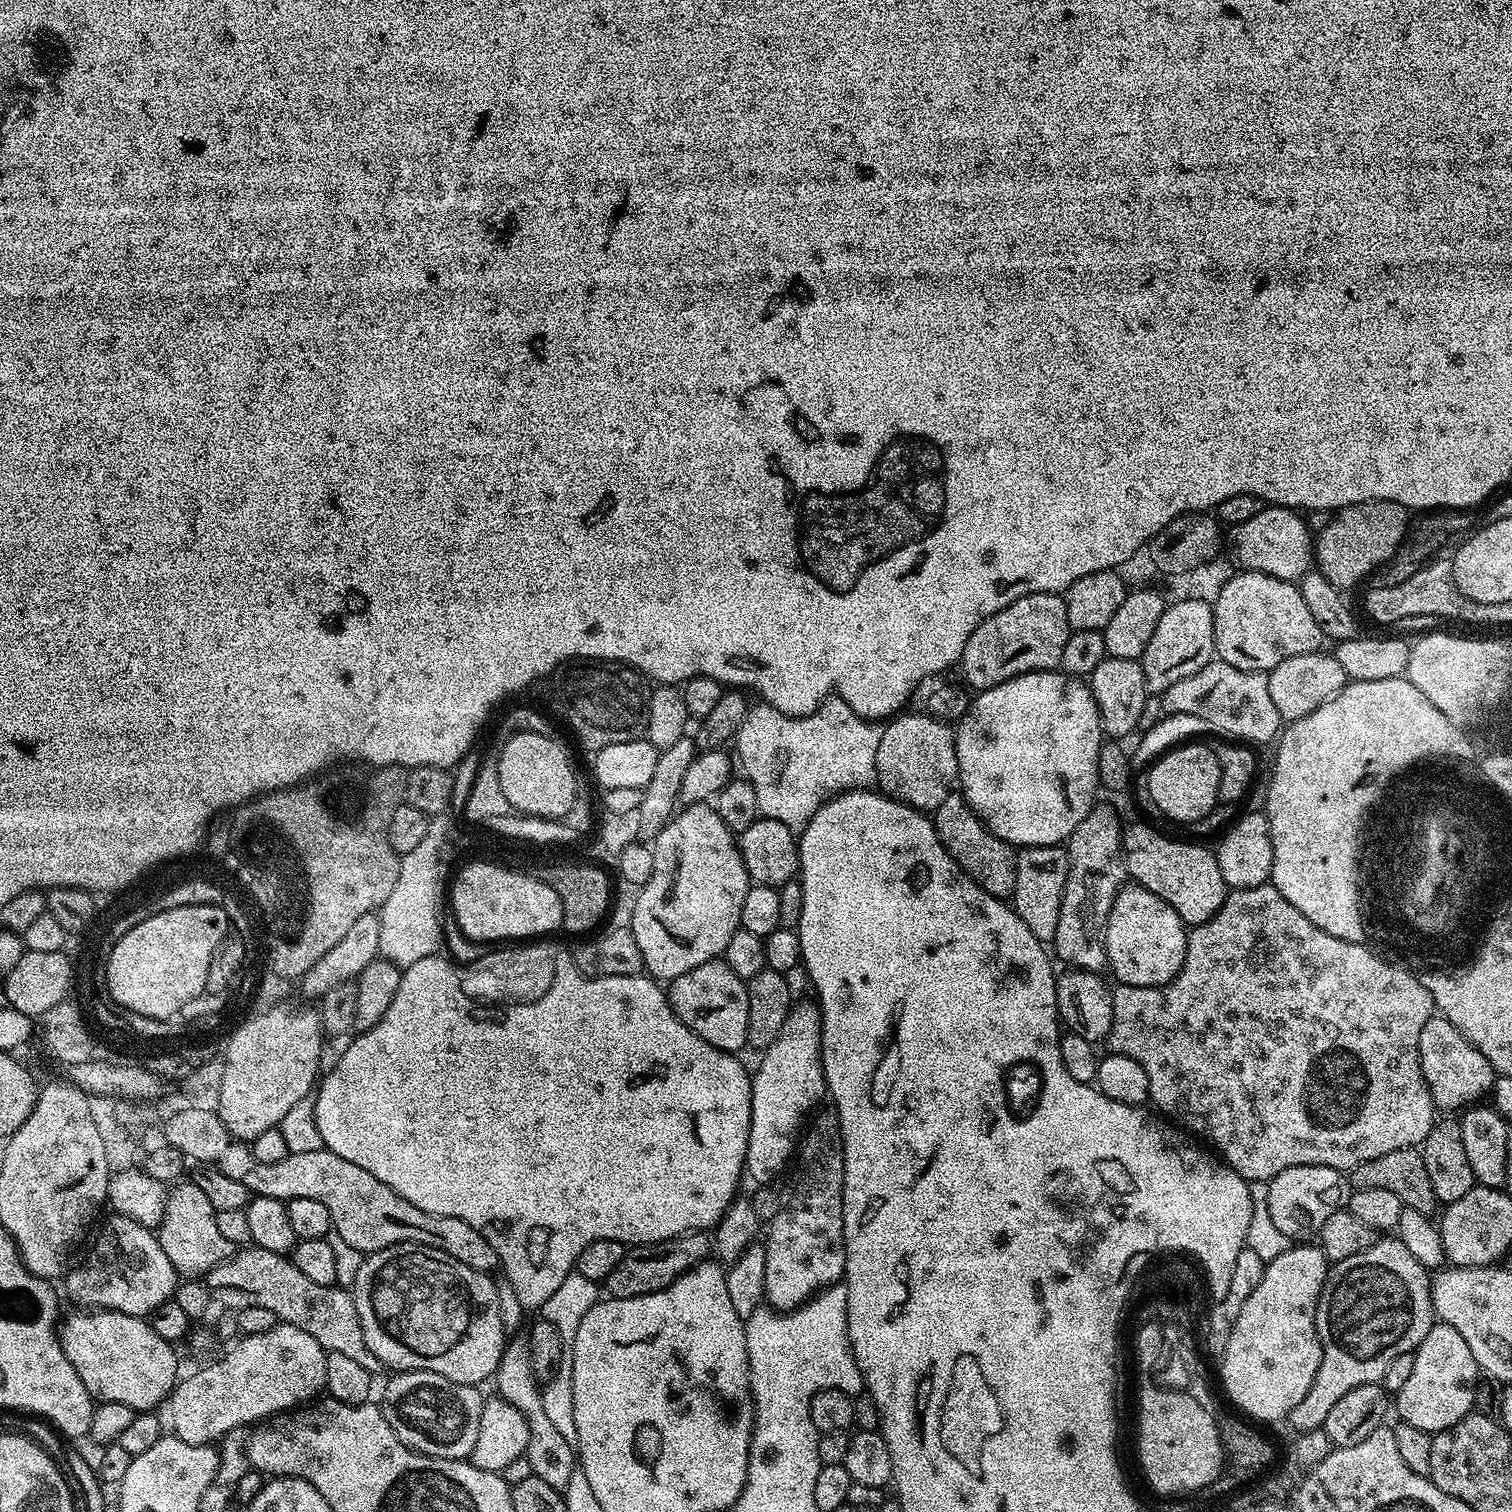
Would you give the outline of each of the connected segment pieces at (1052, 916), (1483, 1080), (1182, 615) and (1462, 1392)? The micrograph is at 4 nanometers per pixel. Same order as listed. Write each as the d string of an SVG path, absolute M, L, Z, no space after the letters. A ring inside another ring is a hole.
M1047 844L1033 848L1020 848L1016 853L1016 881L1010 903L1018 918L1026 922L1030 934L1041 942L1055 941L1058 930L1058 914L1062 910L1062 894L1068 877L1067 847Z
M1433 1014L1422 1026L1422 1038L1418 1038L1418 1054L1430 1098L1437 1109L1444 1114L1452 1114L1455 1108L1467 1109L1489 1095L1497 1074L1482 1058L1482 1054L1461 1032L1446 1019Z
M1180 600L1177 604L1169 603L1164 609L1150 642L1142 657L1144 677L1149 693L1162 694L1182 678L1198 674L1217 655L1216 635L1214 634L1214 614L1212 604L1204 600Z
M1433 1323L1430 1334L1426 1334L1426 1338L1422 1338L1415 1353L1410 1379L1406 1382L1406 1386L1402 1386L1400 1392L1395 1393L1394 1412L1400 1415L1399 1419L1403 1423L1418 1426L1418 1430L1435 1434L1454 1426L1477 1407L1476 1379L1481 1379L1482 1373L1474 1362L1474 1354L1470 1354L1470 1346L1466 1346L1462 1334L1458 1334L1458 1330L1454 1330L1454 1326L1449 1324Z

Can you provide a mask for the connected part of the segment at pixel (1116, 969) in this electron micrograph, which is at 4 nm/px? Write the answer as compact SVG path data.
M1135 882L1125 883L1120 893L1114 898L1114 906L1110 910L1110 918L1106 922L1104 931L1104 949L1108 955L1109 973L1113 972L1121 984L1142 986L1143 988L1163 988L1179 974L1186 958L1189 929L1184 920L1158 894L1150 894L1142 885Z

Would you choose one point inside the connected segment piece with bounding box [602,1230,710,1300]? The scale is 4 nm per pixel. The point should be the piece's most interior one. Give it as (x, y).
(645, 1268)

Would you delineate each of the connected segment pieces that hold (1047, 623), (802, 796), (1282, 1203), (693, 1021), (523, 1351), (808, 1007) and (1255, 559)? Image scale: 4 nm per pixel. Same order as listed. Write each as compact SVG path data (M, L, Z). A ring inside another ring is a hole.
M1055 592L1026 594L998 610L998 614L983 620L978 630L970 634L960 656L959 671L964 671L969 689L983 690L1027 672L1059 669L1069 631L1063 595Z
M831 695L805 716L787 716L774 706L763 702L749 707L748 717L736 732L735 759L744 767L743 775L754 786L758 810L765 820L777 820L782 826L803 830L814 818L816 811L833 796L853 792L856 788L871 789L876 784L876 759L878 742L882 742L883 727L871 720L864 720L841 696Z
M1326 1166L1287 1168L1267 1183L1270 1218L1292 1242L1315 1237L1326 1218L1347 1205L1350 1195L1350 1184L1345 1173Z
M717 958L702 966L694 966L690 974L682 974L678 979L671 981L666 991L677 1018L694 1034L710 1042L710 1046L736 1054L741 1051L740 1047L748 1044L748 986L738 978L738 974L734 974L734 970L730 970L730 966L725 964L723 959Z
M527 1342L505 1343L500 1364L496 1367L495 1391L506 1402L510 1402L510 1406L514 1406L514 1410L518 1410L518 1414L522 1414L522 1418L526 1418L528 1437L523 1455L530 1458L532 1475L542 1478L542 1482L554 1486L554 1490L563 1492L566 1486L570 1486L570 1474L574 1474L578 1470L578 1453L569 1437L558 1434L554 1422L550 1422L545 1408L542 1407L541 1385L536 1384L535 1371L537 1372L537 1369L534 1367L530 1346Z
M812 1002L797 1003L786 1022L782 1022L782 1034L774 1038L769 1048L763 1049L761 1056L764 1057L760 1060L760 1069L751 1073L750 1138L744 1166L747 1175L757 1180L757 1185L768 1186L787 1164L789 1167L806 1117L817 1107L815 1104L826 1096L820 1057L819 1007Z
M1265 506L1247 522L1231 525L1226 532L1226 556L1233 560L1237 569L1246 572L1261 572L1279 580L1299 581L1314 564L1314 536L1308 531L1305 517L1299 511L1279 506Z

